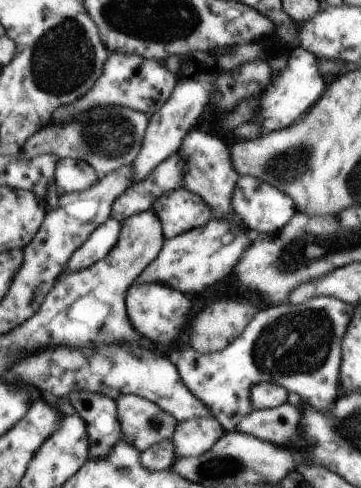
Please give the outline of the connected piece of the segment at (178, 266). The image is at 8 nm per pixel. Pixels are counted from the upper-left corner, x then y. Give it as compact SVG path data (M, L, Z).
M236 217L234 220L212 218L204 226L166 239L158 257L146 267L135 282L166 284L186 296L200 296L208 286L214 286L232 274L245 252L252 246L253 234L253 231Z

